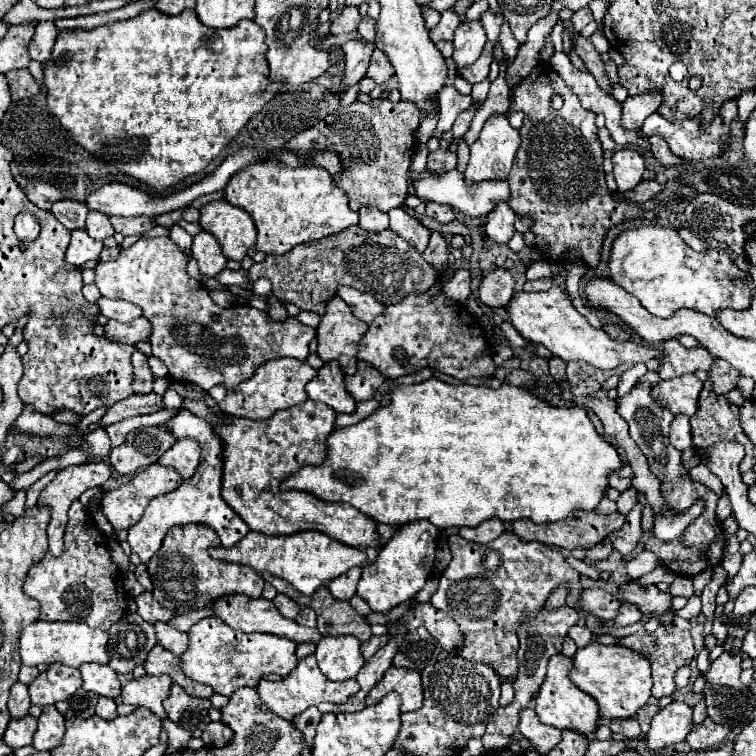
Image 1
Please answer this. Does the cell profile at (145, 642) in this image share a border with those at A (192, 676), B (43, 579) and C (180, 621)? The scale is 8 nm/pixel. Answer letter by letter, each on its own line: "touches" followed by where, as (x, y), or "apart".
A: touches (149, 653)
B: touches (117, 621)
C: apart

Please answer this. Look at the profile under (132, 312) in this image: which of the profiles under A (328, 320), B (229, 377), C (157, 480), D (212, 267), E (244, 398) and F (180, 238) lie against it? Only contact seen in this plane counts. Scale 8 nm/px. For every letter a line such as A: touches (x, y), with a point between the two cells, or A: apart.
A: apart
B: touches (124, 300)
C: apart
D: apart
E: apart
F: apart

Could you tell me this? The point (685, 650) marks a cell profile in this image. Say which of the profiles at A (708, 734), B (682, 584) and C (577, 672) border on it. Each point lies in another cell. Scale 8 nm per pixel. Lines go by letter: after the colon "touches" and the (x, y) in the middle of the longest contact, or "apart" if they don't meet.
A: apart
B: apart
C: touches (647, 660)

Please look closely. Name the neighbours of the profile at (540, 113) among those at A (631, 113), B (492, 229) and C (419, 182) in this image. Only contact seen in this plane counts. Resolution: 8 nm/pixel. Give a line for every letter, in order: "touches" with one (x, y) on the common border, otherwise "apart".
A: apart
B: touches (511, 208)
C: touches (509, 190)

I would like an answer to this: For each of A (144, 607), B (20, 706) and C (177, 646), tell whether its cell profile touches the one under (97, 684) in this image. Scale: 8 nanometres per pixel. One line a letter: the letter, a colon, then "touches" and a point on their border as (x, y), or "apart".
A: apart
B: apart
C: apart

